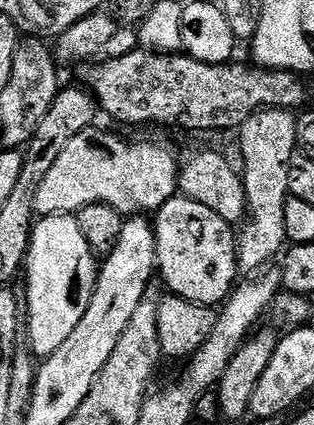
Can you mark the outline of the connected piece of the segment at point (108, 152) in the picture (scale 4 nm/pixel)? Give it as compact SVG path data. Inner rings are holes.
M92 125L87 130L77 133L65 149L61 149L61 157L49 173L45 173L45 181L41 181L41 189L37 189L35 198L36 216L45 215L70 215L79 212L85 205L104 203L117 209L124 217L140 213L154 213L159 211L176 198L179 188L179 173L181 166L180 156L175 156L175 151L167 143L150 143L143 139L134 143L131 139L122 139L111 131L98 131L98 126Z

